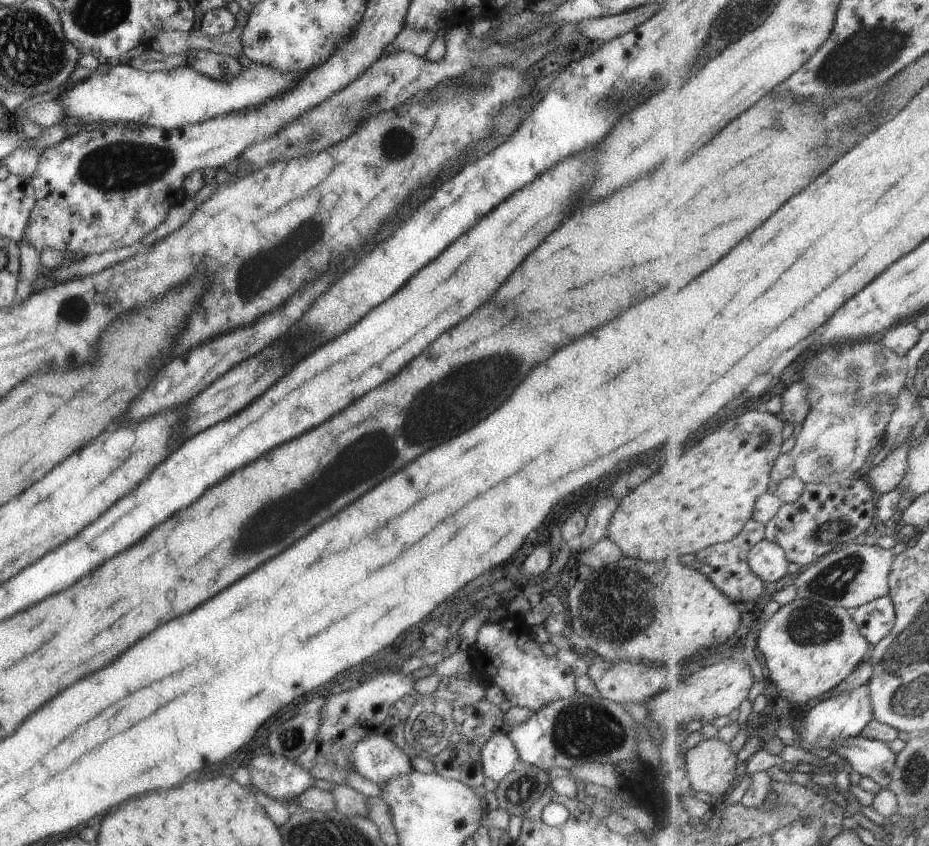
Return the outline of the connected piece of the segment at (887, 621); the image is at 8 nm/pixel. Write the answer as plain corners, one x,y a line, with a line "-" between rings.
890,596
873,600
849,612
872,646
887,638
895,628
896,609

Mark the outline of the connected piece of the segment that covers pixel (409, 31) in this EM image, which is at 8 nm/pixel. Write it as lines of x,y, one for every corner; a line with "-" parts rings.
403,28
399,30
399,34
383,48
383,52
379,54
379,58
383,58
386,54
393,54
397,50
411,52
416,56
425,55
429,48
429,44
433,42
433,38
443,34
443,31
433,32
433,30
413,30
413,28

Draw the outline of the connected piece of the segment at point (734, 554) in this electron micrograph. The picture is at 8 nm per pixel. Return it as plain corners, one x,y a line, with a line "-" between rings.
749,520
746,528
734,540
721,543
703,550
697,554
679,557
666,557
665,563
687,564
689,568
695,568
698,572
703,572
723,594
727,594
733,602
753,602
763,594
765,584
761,578
755,576
754,570
750,568
749,557
751,550
766,540
766,526
757,520

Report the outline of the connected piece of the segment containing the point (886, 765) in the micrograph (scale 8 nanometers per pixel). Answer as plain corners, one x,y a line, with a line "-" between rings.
863,736
843,740
835,748
835,752
843,754
850,769
863,777
869,777
881,789
890,787
894,776
898,754
893,752
886,743
869,740

